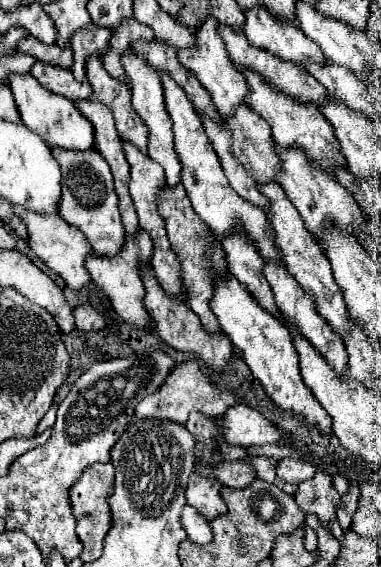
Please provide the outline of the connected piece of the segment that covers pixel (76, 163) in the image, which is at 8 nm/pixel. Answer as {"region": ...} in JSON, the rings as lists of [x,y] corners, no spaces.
{"region":[[[52,150],[56,162],[62,168],[62,200],[60,200],[60,216],[76,226],[86,240],[92,244],[98,256],[116,256],[124,246],[124,226],[120,222],[118,198],[114,192],[114,178],[108,162],[96,152],[76,152],[76,150]]]}

